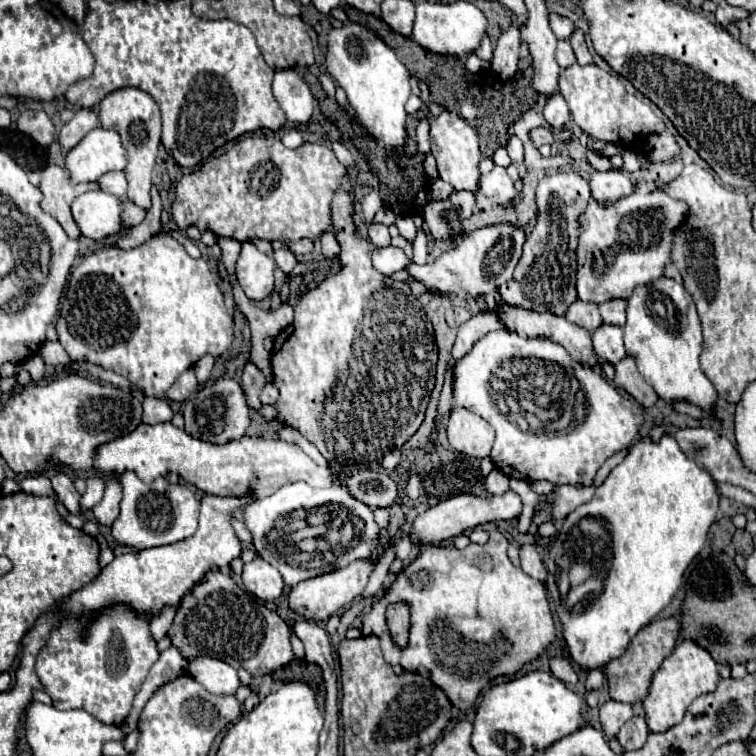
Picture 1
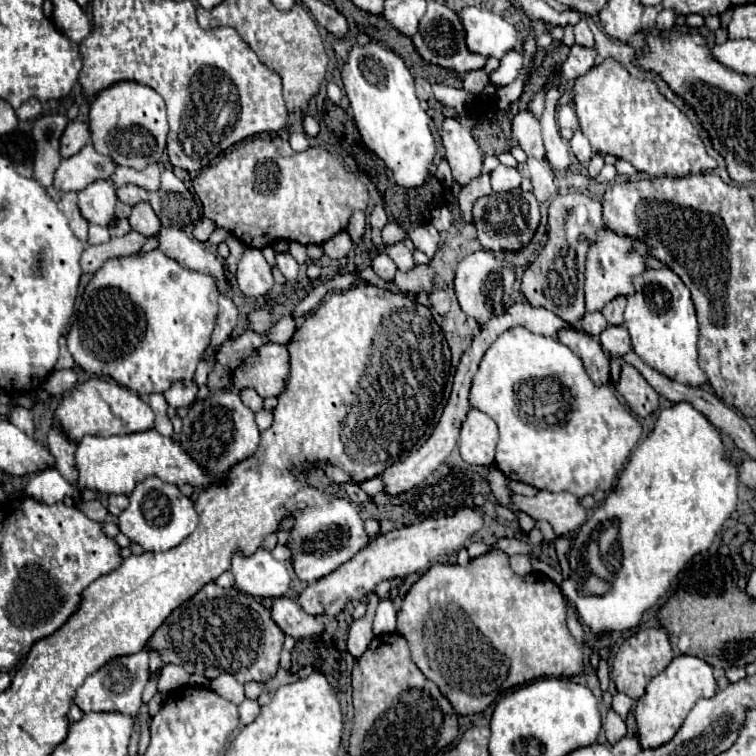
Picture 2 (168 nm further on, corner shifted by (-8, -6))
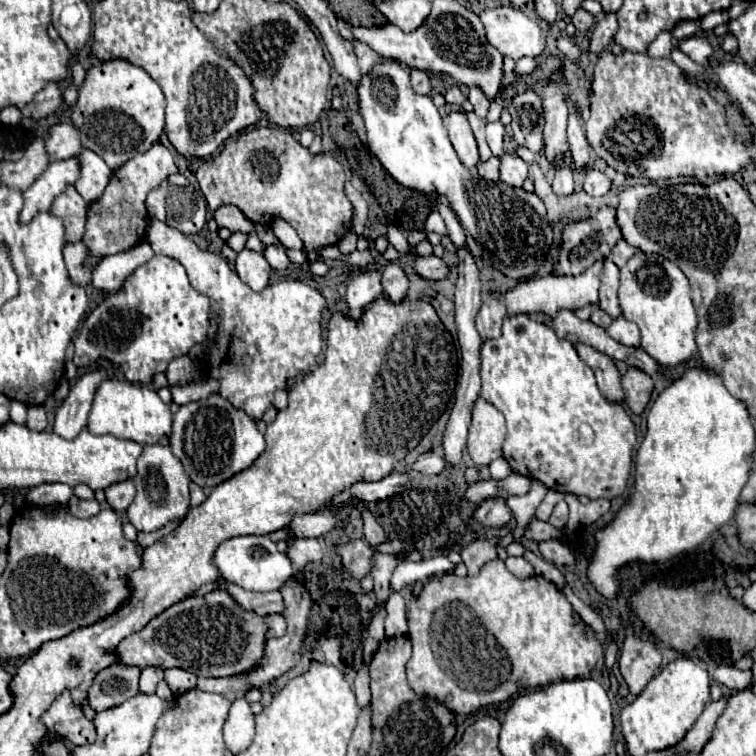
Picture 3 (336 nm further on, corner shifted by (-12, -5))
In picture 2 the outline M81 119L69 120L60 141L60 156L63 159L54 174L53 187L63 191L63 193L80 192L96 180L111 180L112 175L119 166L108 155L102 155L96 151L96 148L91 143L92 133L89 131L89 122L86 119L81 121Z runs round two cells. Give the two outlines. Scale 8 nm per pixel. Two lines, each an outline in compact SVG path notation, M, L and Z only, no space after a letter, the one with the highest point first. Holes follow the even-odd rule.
M82 118L69 120L68 126L60 141L60 156L62 158L72 157L80 152L88 142L91 142L92 133L89 131L89 122Z
M88 142L76 155L62 159L54 174L53 187L63 193L80 192L96 180L111 180L118 166Z

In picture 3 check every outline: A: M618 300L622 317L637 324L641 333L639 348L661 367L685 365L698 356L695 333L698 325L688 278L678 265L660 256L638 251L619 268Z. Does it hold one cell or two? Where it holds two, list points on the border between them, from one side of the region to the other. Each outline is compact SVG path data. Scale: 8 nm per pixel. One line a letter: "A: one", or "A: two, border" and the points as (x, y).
A: one

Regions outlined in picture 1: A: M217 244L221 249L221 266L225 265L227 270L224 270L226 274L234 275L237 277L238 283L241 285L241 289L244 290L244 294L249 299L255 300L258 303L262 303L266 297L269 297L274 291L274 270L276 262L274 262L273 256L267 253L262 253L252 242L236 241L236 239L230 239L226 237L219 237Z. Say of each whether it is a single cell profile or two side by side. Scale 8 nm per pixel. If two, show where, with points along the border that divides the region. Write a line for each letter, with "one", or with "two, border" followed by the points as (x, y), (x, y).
A: two, border (242, 243), (234, 266), (236, 276)

